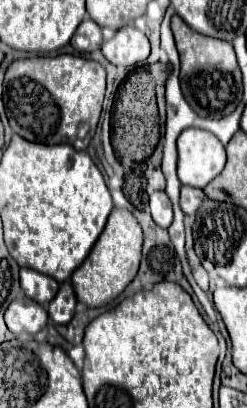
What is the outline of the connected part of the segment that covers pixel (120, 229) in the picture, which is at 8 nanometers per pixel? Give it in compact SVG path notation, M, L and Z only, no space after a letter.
M114 208L92 252L72 276L72 286L74 286L78 302L84 302L90 308L98 308L114 300L134 280L138 272L140 256L142 256L142 228L138 220L134 218L132 212Z

